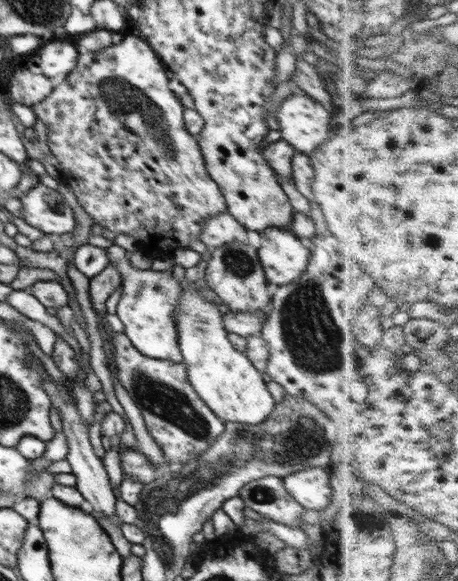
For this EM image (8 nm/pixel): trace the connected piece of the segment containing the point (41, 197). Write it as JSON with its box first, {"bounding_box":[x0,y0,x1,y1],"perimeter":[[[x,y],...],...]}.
{"bounding_box":[19,184,75,234],"perimeter":[[[41,184],[19,198],[21,214],[29,226],[38,228],[44,234],[69,234],[75,229],[72,208],[65,204],[60,193]]]}

